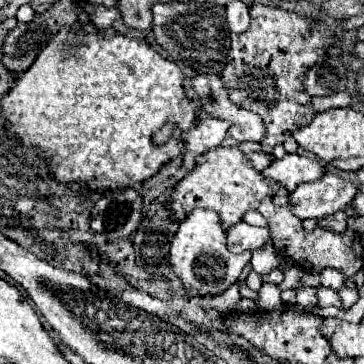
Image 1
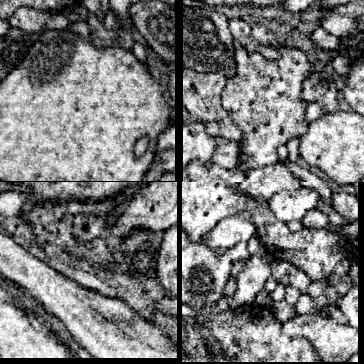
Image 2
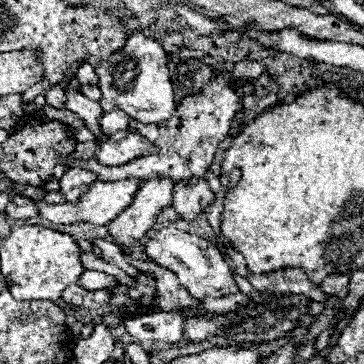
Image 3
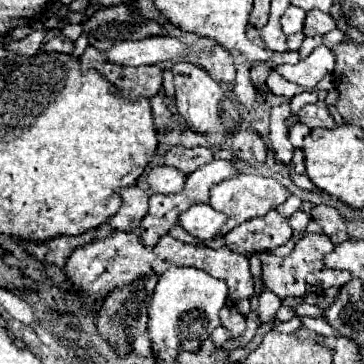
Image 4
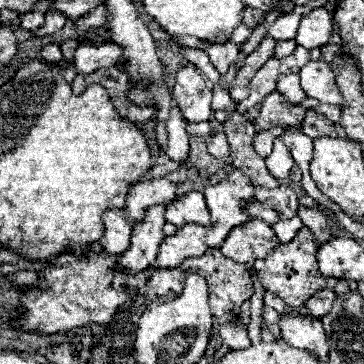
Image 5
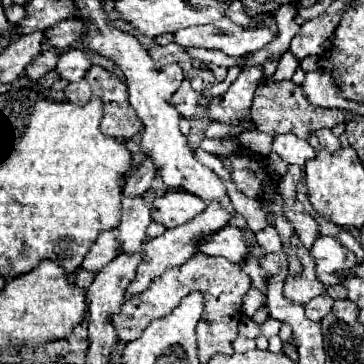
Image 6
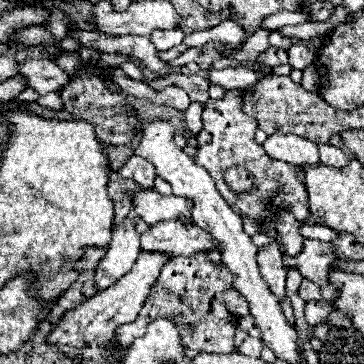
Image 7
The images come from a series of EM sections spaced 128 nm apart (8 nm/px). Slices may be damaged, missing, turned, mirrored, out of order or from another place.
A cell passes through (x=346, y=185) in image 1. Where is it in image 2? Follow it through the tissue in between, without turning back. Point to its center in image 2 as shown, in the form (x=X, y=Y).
(x=285, y=205)

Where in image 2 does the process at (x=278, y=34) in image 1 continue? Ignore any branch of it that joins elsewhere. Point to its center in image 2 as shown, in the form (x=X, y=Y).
(x=265, y=99)

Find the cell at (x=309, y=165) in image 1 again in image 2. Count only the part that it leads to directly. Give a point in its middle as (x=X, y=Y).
(x=260, y=182)

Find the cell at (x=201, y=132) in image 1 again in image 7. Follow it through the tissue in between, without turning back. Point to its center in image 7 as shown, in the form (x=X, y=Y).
(x=123, y=253)

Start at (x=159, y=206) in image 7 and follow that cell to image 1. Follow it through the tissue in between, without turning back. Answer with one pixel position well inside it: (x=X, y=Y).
(x=242, y=238)

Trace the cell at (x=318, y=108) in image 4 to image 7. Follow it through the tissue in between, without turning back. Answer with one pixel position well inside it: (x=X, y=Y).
(x=331, y=156)

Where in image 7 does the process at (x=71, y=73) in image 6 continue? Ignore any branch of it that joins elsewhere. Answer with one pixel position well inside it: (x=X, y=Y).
(x=43, y=75)

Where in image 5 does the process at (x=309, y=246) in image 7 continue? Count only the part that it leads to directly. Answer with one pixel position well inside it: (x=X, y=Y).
(x=343, y=258)

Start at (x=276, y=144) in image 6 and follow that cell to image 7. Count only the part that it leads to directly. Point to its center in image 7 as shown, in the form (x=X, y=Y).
(x=296, y=150)

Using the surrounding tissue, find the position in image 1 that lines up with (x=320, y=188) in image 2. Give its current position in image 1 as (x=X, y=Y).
(x=327, y=191)

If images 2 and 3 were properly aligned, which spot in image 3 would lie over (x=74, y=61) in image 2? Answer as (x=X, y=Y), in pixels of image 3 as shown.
(x=318, y=261)

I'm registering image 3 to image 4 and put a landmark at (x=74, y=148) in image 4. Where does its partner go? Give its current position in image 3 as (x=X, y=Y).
(x=295, y=177)

